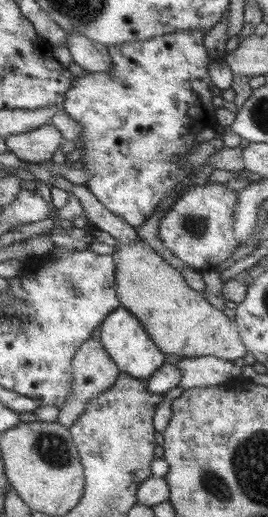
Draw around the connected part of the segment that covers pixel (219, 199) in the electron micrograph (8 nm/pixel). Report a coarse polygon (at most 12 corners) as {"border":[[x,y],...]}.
{"border":[[187,189],[159,238],[187,266],[215,269],[235,252],[237,191]]}

